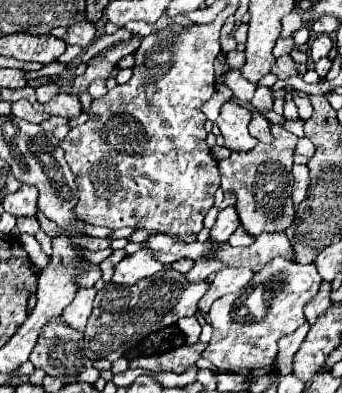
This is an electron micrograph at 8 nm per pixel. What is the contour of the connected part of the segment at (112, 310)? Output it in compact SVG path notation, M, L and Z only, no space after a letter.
M167 267L159 271L155 277L147 277L137 281L135 285L115 285L109 283L103 291L97 291L93 313L87 321L84 331L84 352L91 360L107 359L115 361L123 357L123 353L133 347L133 343L141 341L149 333L155 333L163 327L175 325L181 317L191 317L197 311L199 299L207 293L209 281L191 283L179 271Z

